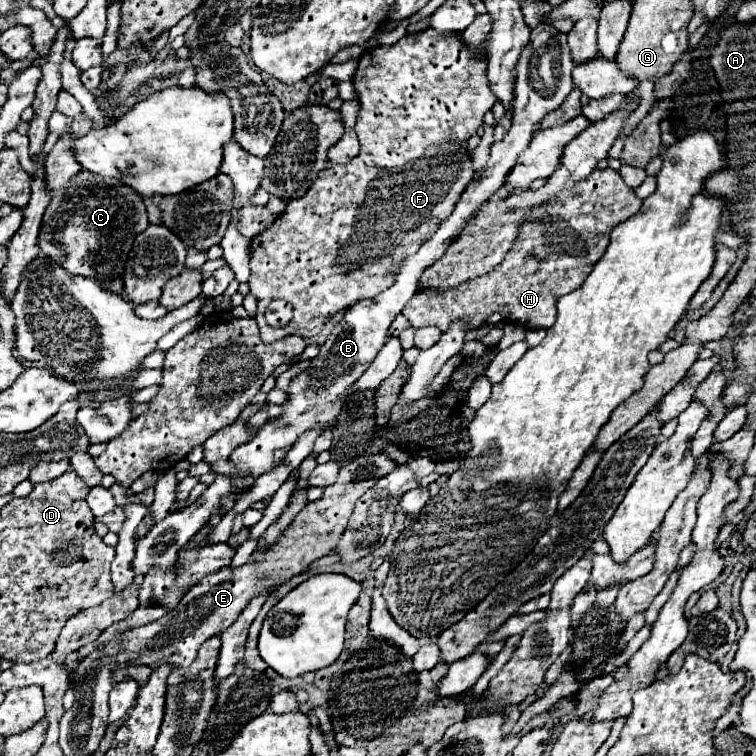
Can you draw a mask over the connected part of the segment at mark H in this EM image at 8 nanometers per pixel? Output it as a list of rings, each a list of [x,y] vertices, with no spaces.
[[[610,167],[594,169],[588,179],[578,183],[574,195],[546,203],[542,217],[520,225],[512,249],[498,267],[452,291],[420,291],[402,313],[414,327],[434,325],[440,331],[460,317],[470,317],[468,329],[474,329],[492,313],[502,313],[504,321],[520,323],[526,329],[548,329],[556,321],[558,297],[584,283],[594,263],[606,251],[612,225],[626,221],[640,205],[642,199],[622,181],[618,171]]]

